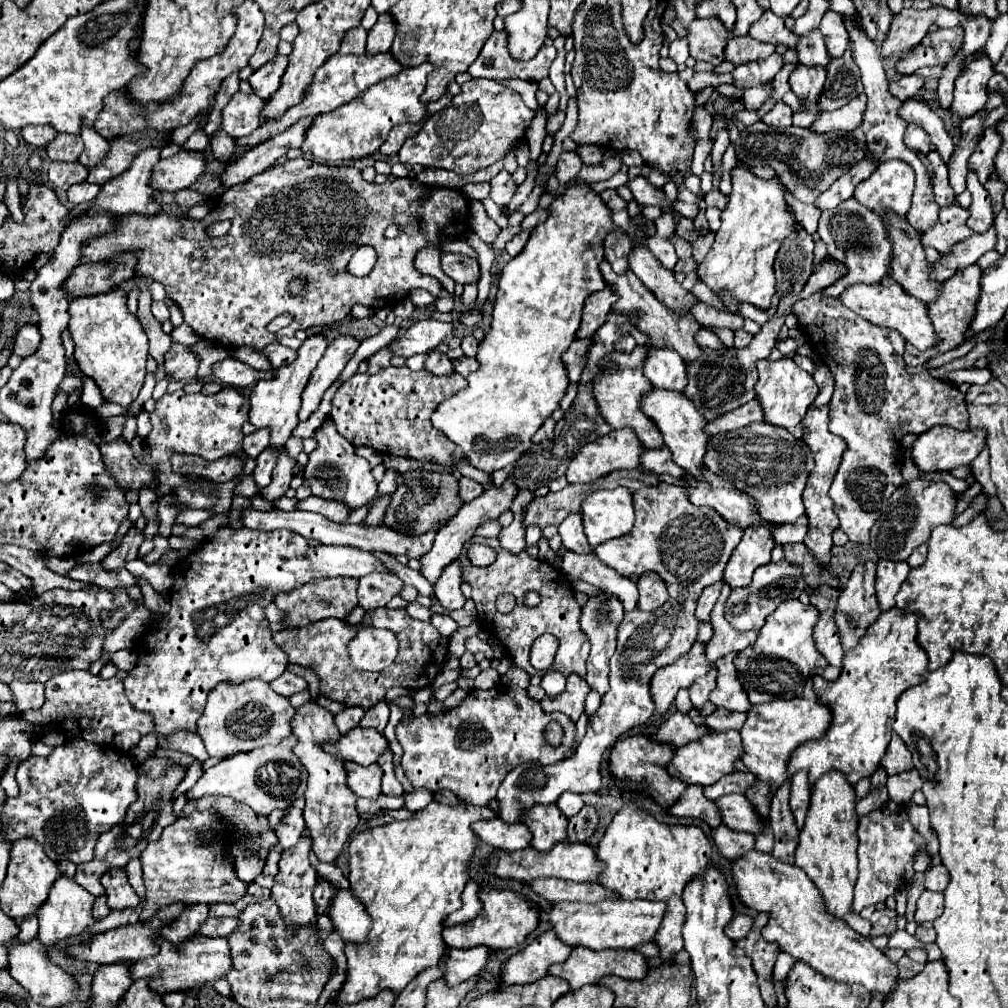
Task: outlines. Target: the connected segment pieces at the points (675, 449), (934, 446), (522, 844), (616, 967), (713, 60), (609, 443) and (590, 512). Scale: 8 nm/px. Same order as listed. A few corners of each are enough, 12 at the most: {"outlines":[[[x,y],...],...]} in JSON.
{"outlines":[[[653,389],[641,409],[673,461],[701,475],[707,421],[685,395]],[[937,425],[911,455],[923,473],[969,465],[985,431]],[[499,817],[475,823],[483,843],[503,851],[531,845],[529,827]],[[577,947],[549,975],[571,989],[605,975],[645,979],[639,951]],[[717,19],[687,27],[691,57],[719,65],[731,31]],[[615,429],[587,443],[567,469],[569,483],[593,483],[639,469],[641,443]],[[597,491],[581,505],[595,549],[633,527],[633,491]]]}

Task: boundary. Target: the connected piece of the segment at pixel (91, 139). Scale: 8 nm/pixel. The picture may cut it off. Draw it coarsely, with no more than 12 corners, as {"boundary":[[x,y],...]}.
{"boundary":[[83,127],[85,149],[79,163],[93,169],[109,151],[109,141]]}

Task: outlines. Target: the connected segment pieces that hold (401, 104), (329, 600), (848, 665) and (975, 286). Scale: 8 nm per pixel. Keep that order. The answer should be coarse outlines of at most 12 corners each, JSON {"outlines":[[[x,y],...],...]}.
{"outlines":[[[431,63],[317,115],[301,149],[325,163],[373,155],[421,123]],[[353,577],[315,579],[273,603],[281,625],[347,619],[357,607]],[[893,607],[845,653],[833,709],[789,775],[837,769],[851,785],[875,773],[895,701],[927,671],[917,613]],[[965,267],[929,305],[941,343],[923,361],[965,341],[983,269]]]}

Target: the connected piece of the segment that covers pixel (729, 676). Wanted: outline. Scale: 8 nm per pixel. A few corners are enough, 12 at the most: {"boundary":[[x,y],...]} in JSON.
{"boundary":[[717,659],[719,671],[709,701],[729,711],[749,711],[733,659]]}

